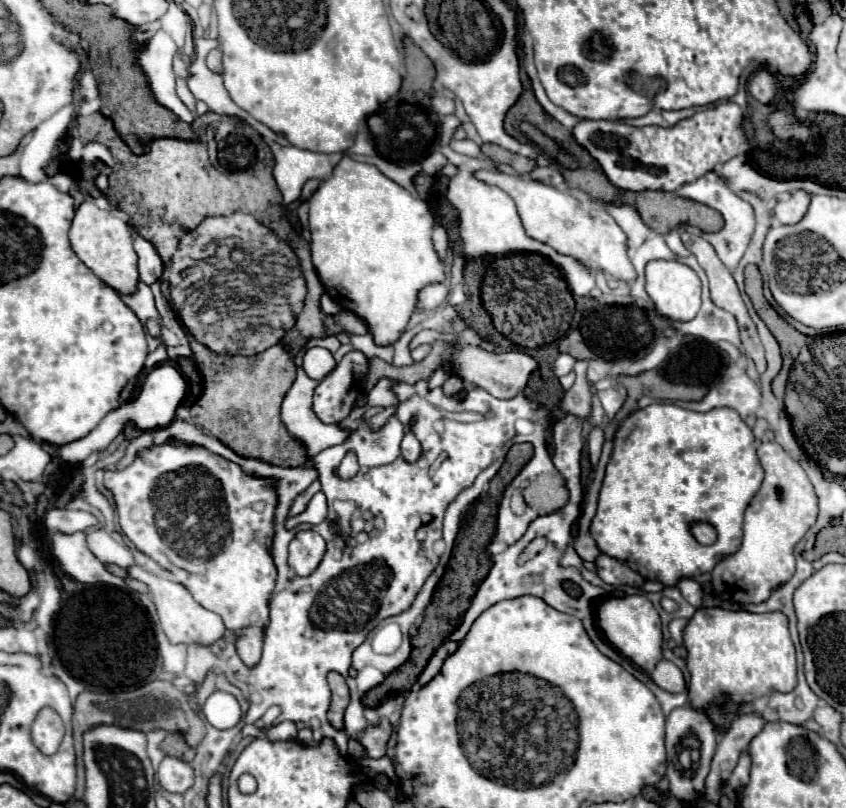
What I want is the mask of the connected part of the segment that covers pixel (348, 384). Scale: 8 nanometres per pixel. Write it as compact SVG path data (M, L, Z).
M359 350L345 354L337 368L315 388L315 414L327 424L337 424L347 418L361 392L361 380L365 372L367 358Z

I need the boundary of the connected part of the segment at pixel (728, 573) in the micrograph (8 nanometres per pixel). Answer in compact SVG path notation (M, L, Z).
M777 442L759 444L757 456L765 470L765 480L745 510L743 544L733 556L723 558L711 572L715 594L723 598L729 594L741 604L767 600L779 584L793 576L793 546L817 520L817 496L801 464L793 460Z

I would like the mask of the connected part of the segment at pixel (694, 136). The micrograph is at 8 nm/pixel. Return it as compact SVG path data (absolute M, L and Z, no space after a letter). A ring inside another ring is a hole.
M735 102L697 112L671 128L645 126L633 128L623 122L581 120L573 130L575 140L601 164L607 178L623 190L665 190L673 192L681 184L693 182L717 164L749 152L751 144L743 132L743 110Z

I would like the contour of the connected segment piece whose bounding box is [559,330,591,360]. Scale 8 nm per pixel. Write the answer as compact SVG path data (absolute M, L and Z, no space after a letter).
M571 330L571 332L559 342L559 350L561 350L561 352L567 352L567 354L573 354L573 356L579 358L579 360L585 360L587 354L591 354L591 352L587 352L587 348L583 346L583 338L581 338L581 334L579 334L577 330Z

